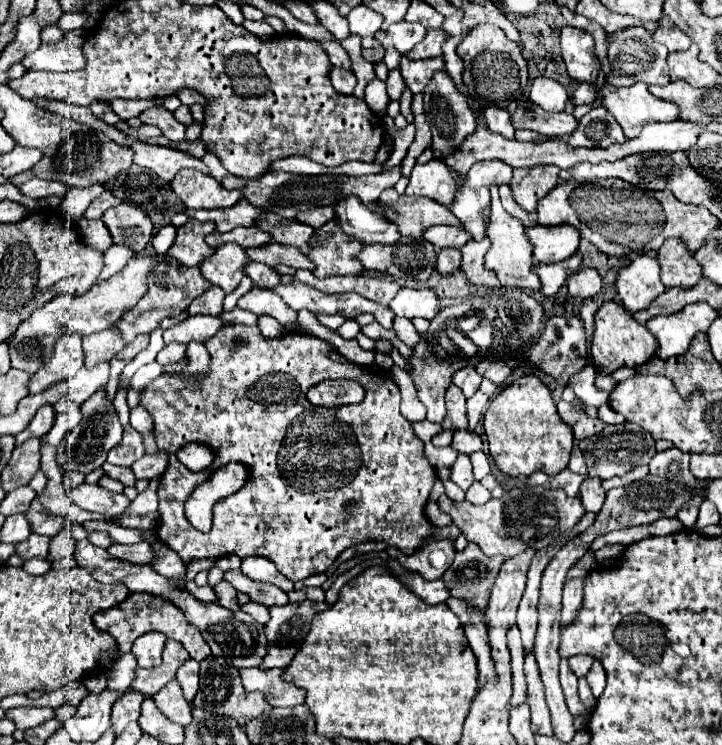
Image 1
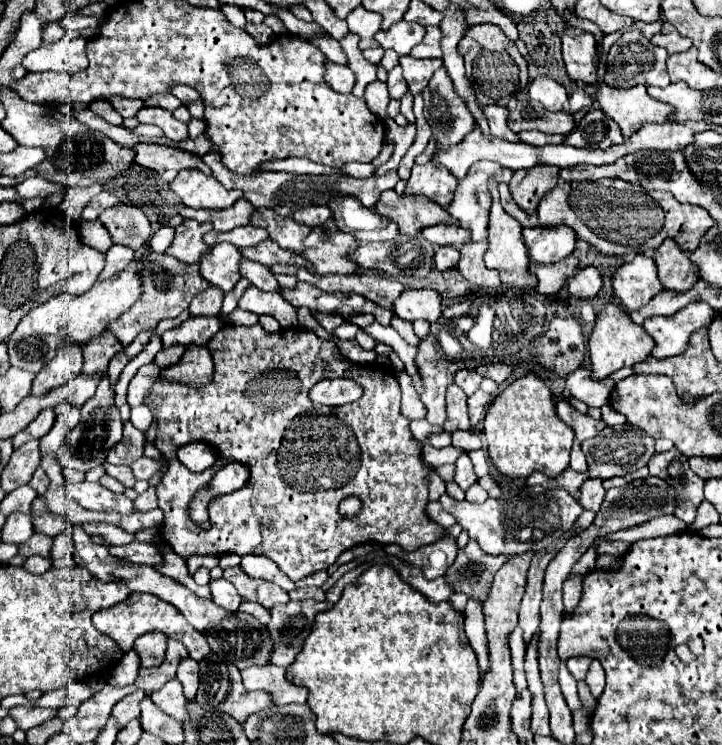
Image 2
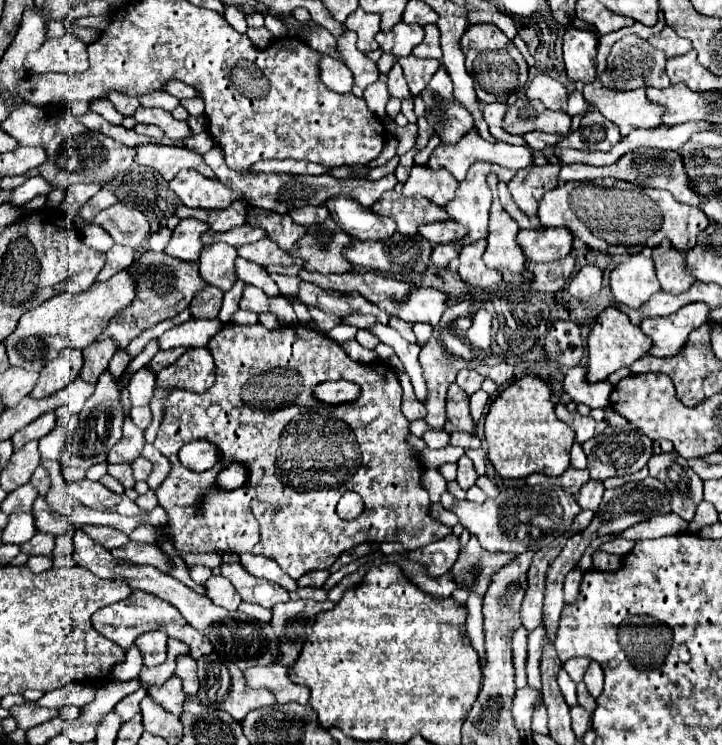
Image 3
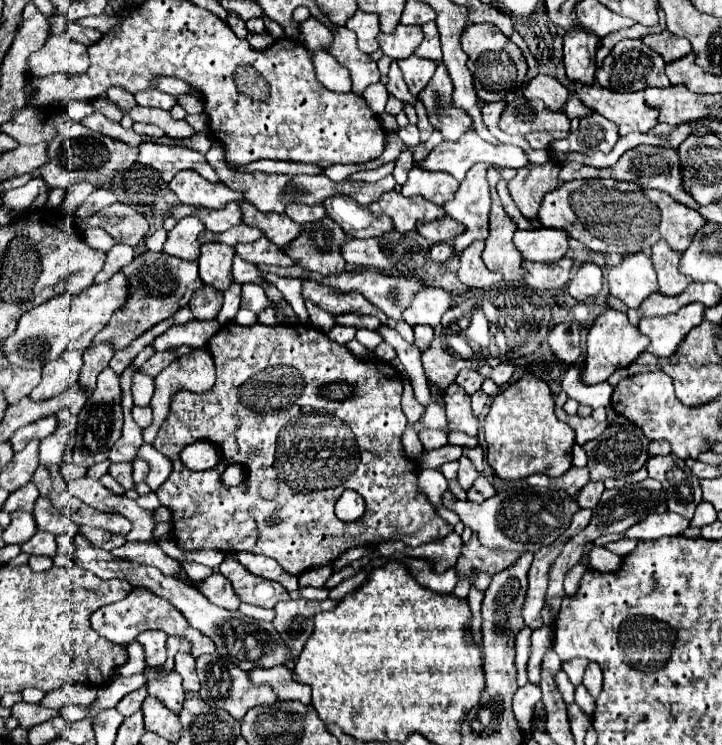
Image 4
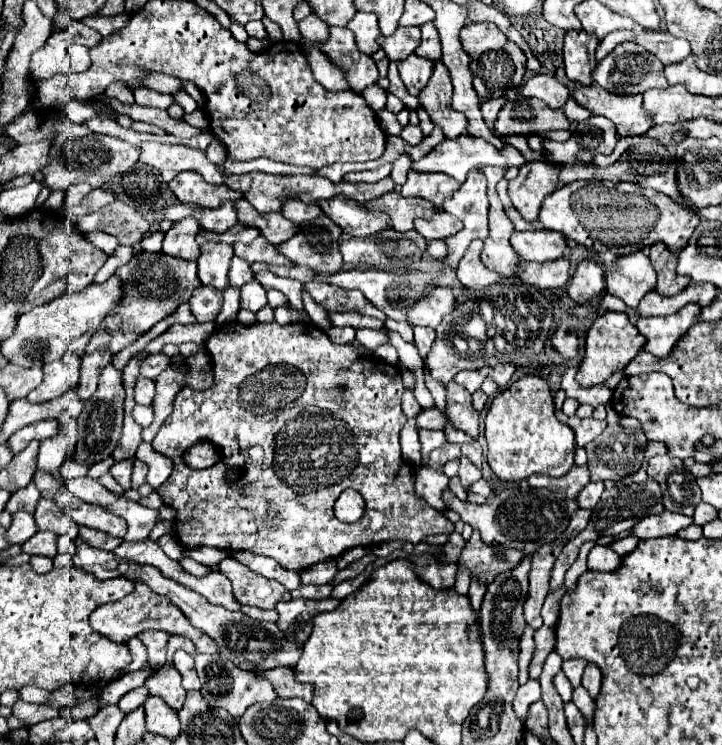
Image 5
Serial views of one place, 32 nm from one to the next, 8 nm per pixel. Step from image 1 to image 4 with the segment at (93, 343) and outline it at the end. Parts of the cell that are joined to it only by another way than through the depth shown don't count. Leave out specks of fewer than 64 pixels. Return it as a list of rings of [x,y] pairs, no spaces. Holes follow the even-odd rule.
[[[100,344],[100,346],[84,352],[84,366],[80,372],[80,382],[86,390],[86,396],[90,396],[94,392],[96,378],[102,372],[102,368],[108,366],[112,356],[114,356],[114,350],[110,348],[110,344]]]

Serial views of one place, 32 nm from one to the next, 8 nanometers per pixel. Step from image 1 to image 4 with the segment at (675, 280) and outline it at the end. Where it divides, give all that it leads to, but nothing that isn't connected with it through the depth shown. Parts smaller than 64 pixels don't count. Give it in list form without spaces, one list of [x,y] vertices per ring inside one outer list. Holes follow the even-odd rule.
[[[660,240],[658,244],[652,246],[652,264],[658,272],[658,290],[666,296],[674,296],[678,292],[684,292],[688,288],[688,284],[692,282],[690,276],[684,276],[678,272],[678,260],[680,260],[680,252],[670,250],[670,246]]]

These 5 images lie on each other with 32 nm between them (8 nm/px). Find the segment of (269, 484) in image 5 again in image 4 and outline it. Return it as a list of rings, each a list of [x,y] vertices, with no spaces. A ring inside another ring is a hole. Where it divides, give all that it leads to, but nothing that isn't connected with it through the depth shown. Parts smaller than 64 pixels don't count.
[[[298,322],[294,324],[274,324],[274,326],[264,326],[264,324],[252,324],[252,326],[240,326],[240,324],[226,324],[218,330],[218,334],[214,334],[208,344],[206,344],[210,356],[214,358],[214,366],[216,366],[216,384],[204,392],[204,394],[196,394],[189,390],[180,390],[174,396],[172,404],[170,404],[170,416],[164,420],[164,424],[160,426],[160,432],[154,440],[154,448],[158,452],[162,452],[164,456],[168,456],[172,460],[172,474],[168,476],[168,480],[156,490],[162,506],[172,510],[172,536],[176,540],[176,544],[182,550],[192,550],[192,548],[212,548],[212,550],[220,550],[220,552],[252,552],[252,554],[262,554],[262,556],[270,556],[274,558],[286,572],[300,576],[302,572],[320,566],[320,564],[332,564],[342,552],[354,548],[354,546],[366,546],[366,544],[376,544],[376,542],[384,542],[384,540],[402,540],[408,546],[420,546],[430,542],[432,538],[438,536],[448,536],[454,526],[450,526],[446,520],[442,520],[438,516],[438,512],[434,510],[434,506],[430,506],[430,502],[416,490],[416,464],[412,460],[408,460],[404,456],[402,450],[402,442],[400,436],[406,428],[406,416],[400,408],[400,396],[402,396],[402,378],[396,372],[394,366],[390,366],[388,362],[380,362],[380,360],[360,360],[356,358],[344,344],[336,344],[332,342],[322,330],[314,328],[312,324],[302,324]],[[338,382],[346,382],[348,386],[352,386],[352,396],[346,400],[330,400],[322,394],[322,388],[338,384]],[[196,440],[206,440],[212,442],[216,446],[216,450],[220,452],[220,462],[210,468],[210,470],[190,470],[182,464],[180,460],[180,452],[190,446]],[[294,460],[302,460],[302,464],[306,464],[306,472],[310,472],[310,476],[314,476],[314,480],[318,480],[318,484],[314,484],[314,492],[302,492],[302,484],[284,484],[284,482],[276,482],[276,468],[280,468],[280,464],[294,464]],[[238,464],[244,470],[244,482],[238,486],[224,486],[222,480],[222,472],[232,466]],[[352,488],[356,490],[362,498],[366,498],[366,512],[360,520],[356,522],[342,522],[336,518],[334,514],[334,504],[340,498],[340,494]]]

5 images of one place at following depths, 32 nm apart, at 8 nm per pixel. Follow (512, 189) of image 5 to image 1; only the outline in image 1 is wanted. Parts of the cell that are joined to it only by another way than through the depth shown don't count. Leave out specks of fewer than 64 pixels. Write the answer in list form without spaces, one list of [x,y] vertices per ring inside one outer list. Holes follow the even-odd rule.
[[[534,166],[514,170],[514,178],[510,182],[514,200],[526,212],[536,212],[538,200],[558,184],[558,172],[560,168],[554,166]]]

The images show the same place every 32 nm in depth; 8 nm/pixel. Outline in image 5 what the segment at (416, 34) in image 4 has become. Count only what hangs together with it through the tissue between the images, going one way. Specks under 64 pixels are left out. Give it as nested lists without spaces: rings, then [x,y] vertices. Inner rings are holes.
[[[398,26],[396,32],[392,36],[380,36],[378,44],[382,46],[382,50],[386,52],[386,56],[390,60],[404,60],[410,54],[414,54],[414,50],[420,44],[420,28],[402,28]]]

